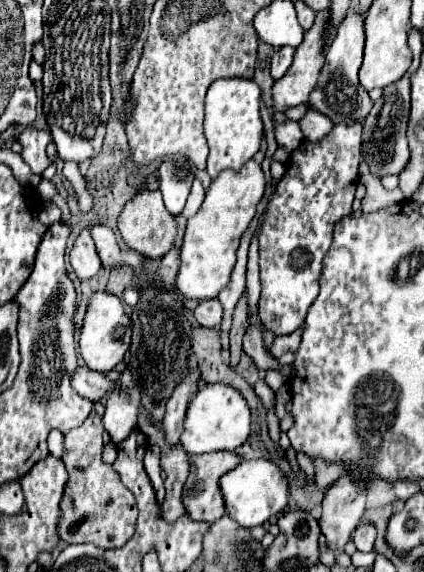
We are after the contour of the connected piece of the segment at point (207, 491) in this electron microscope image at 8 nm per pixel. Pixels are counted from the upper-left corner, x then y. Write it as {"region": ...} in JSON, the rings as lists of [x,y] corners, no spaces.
{"region":[[[223,451],[223,453],[201,453],[201,455],[193,455],[189,461],[191,461],[191,473],[189,473],[189,477],[185,481],[185,489],[183,489],[185,509],[191,515],[191,519],[215,523],[225,513],[223,495],[219,489],[219,477],[223,477],[223,473],[235,469],[235,465],[241,463],[241,455],[227,453],[227,451]]]}

